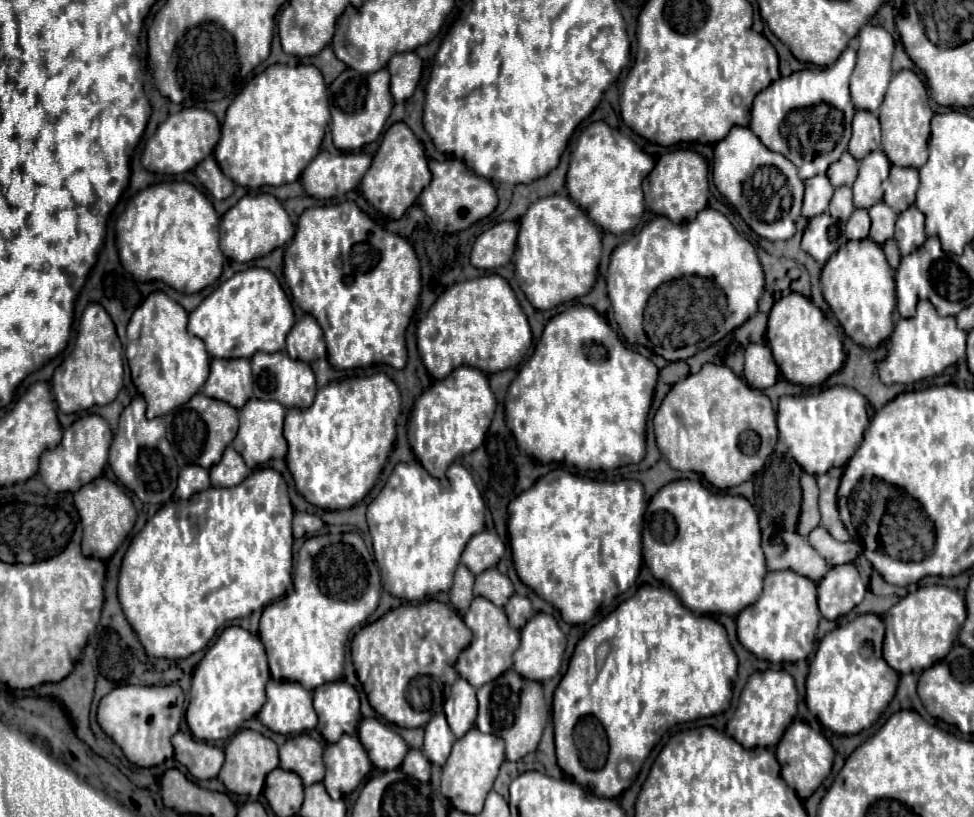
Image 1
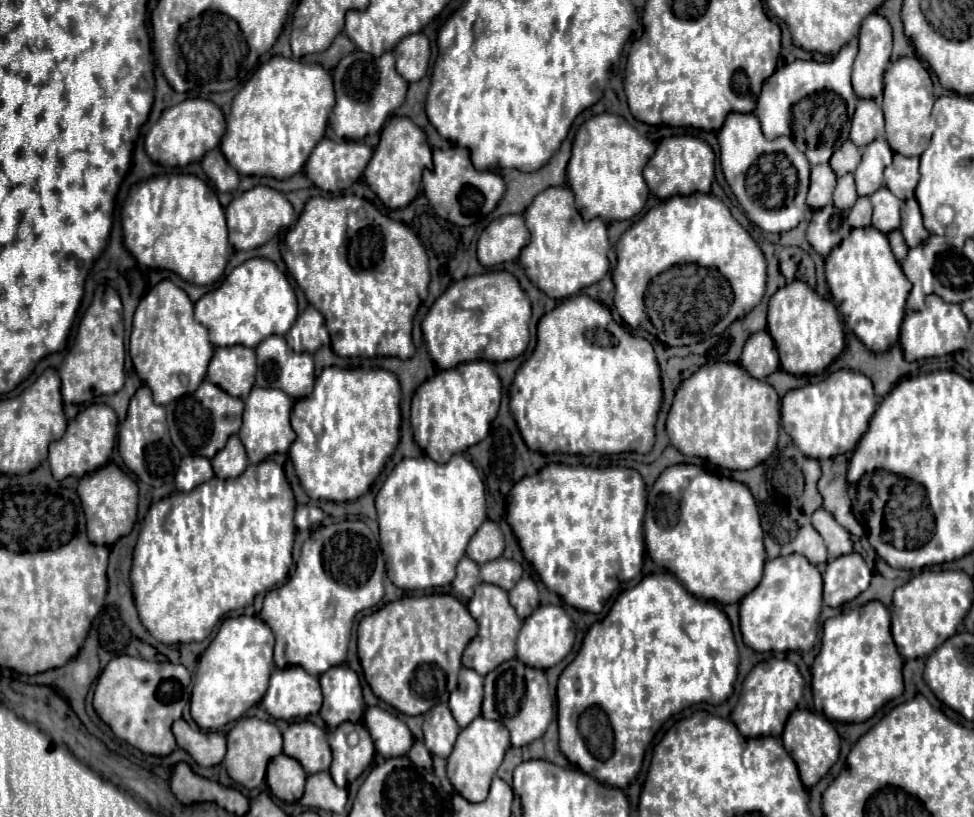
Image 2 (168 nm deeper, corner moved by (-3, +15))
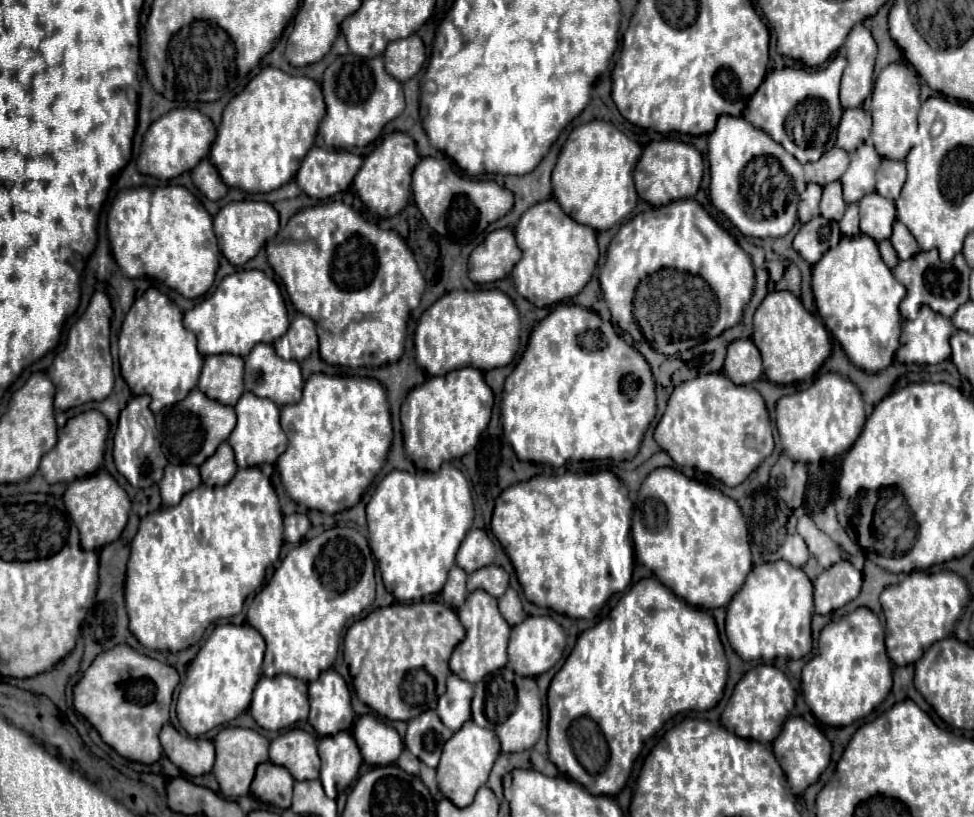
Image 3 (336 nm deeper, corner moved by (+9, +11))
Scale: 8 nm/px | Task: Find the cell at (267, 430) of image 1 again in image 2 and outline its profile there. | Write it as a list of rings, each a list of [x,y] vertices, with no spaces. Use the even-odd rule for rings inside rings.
[[[254,387],[252,393],[246,399],[246,409],[244,409],[244,423],[240,429],[240,441],[246,447],[248,461],[250,463],[260,463],[272,453],[286,453],[292,441],[296,439],[296,433],[290,427],[290,411],[292,411],[294,401],[286,395],[280,393],[280,389],[260,389]]]

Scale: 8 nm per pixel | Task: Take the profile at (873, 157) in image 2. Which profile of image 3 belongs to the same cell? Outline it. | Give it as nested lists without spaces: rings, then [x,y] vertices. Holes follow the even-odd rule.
[[[866,141],[856,153],[852,153],[850,165],[844,177],[840,177],[846,203],[856,203],[860,197],[874,193],[874,173],[880,167],[880,161],[882,157],[876,153],[872,141]]]

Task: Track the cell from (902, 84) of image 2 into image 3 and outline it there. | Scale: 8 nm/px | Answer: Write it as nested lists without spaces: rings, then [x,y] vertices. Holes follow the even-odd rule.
[[[890,63],[888,67],[884,67],[878,73],[878,77],[874,81],[870,111],[872,111],[872,121],[874,121],[872,123],[872,141],[874,141],[874,147],[880,153],[880,157],[902,161],[902,159],[906,159],[908,151],[914,145],[920,145],[932,137],[932,129],[920,129],[920,123],[918,123],[920,109],[930,97],[944,96],[935,91],[921,93],[916,73],[904,63]]]

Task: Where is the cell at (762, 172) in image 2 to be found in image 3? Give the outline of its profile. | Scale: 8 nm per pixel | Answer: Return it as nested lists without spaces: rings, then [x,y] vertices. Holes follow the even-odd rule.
[[[724,115],[708,135],[712,203],[750,237],[784,237],[796,221],[798,189],[804,185],[802,165],[798,165],[782,145],[778,161],[772,147],[772,139],[764,131],[754,129],[744,117]],[[782,163],[792,163],[792,167],[782,167]],[[786,169],[798,169],[798,173],[790,175]]]

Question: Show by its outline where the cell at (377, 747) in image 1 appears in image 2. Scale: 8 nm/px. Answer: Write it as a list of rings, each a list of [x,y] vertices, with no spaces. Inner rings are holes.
[[[368,707],[364,725],[372,735],[374,747],[382,757],[402,757],[414,743],[410,729],[392,713],[380,707]]]

